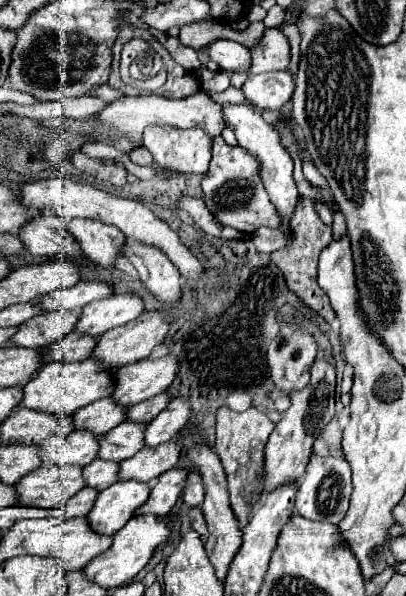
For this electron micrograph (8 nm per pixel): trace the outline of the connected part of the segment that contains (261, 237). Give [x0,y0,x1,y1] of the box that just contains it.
[251,228,285,254]

